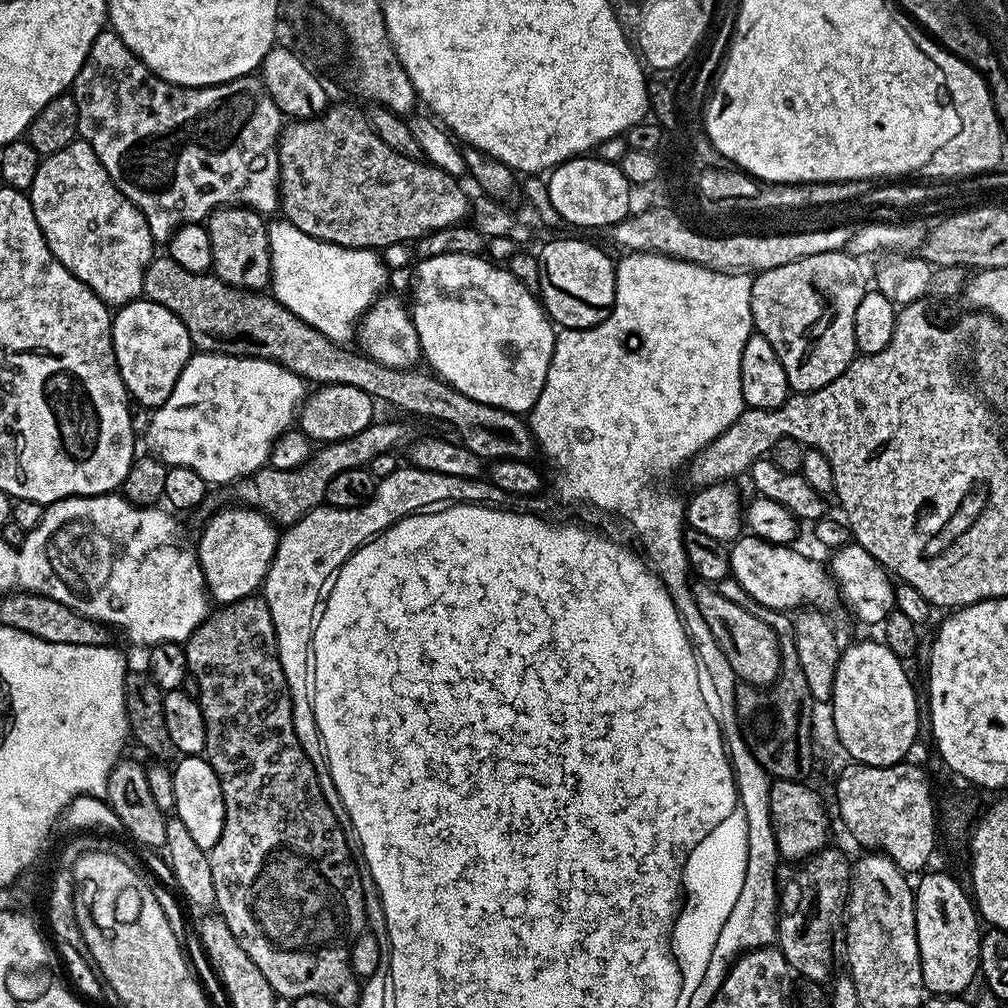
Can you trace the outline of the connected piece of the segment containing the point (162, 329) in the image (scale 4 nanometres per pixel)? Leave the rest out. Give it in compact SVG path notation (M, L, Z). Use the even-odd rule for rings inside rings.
M137 298L130 303L115 309L112 318L112 349L116 355L116 365L120 371L120 377L124 387L128 390L128 395L137 405L148 410L155 410L167 405L172 396L172 392L177 391L176 383L186 366L186 362L194 354L192 339L182 326L182 322L166 306L158 306L158 302L147 298Z

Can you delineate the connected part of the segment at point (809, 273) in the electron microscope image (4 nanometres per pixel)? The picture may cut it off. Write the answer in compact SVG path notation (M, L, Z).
M847 250L838 252L823 252L822 254L810 254L806 258L798 258L798 262L786 262L786 266L774 266L774 270L766 270L759 273L752 281L752 297L750 306L752 307L752 322L755 331L774 346L774 354L778 354L778 362L782 362L782 370L786 372L789 389L793 393L817 392L819 388L825 388L834 378L838 378L849 366L852 361L857 359L858 353L854 342L854 313L858 310L858 302L862 302L866 291L864 285L864 268L857 257L850 255Z

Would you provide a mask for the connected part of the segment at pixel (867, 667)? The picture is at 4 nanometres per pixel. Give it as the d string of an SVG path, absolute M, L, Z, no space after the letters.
M879 639L860 640L843 649L840 661L834 674L834 688L832 690L832 713L834 714L834 730L838 730L838 738L842 742L845 753L855 763L870 766L890 766L901 763L904 756L912 748L916 740L916 731L922 724L922 708L916 705L916 688L904 669L905 661L894 654Z

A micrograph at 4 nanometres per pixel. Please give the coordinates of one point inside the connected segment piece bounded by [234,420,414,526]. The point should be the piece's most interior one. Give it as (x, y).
(284, 496)

